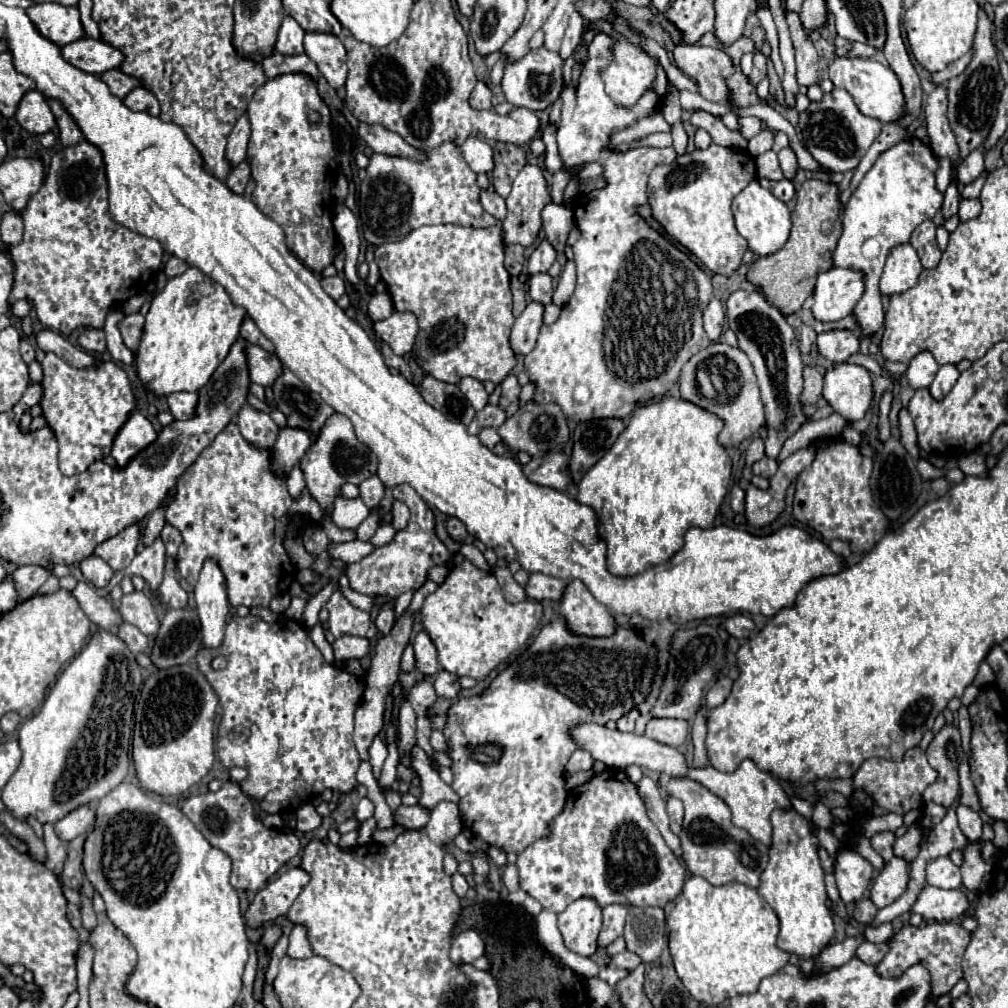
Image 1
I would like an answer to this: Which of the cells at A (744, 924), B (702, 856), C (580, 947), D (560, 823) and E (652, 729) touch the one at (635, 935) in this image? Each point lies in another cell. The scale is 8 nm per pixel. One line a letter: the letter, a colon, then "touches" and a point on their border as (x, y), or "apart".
A: touches (665, 928)
B: apart
C: apart
D: touches (647, 906)
E: apart

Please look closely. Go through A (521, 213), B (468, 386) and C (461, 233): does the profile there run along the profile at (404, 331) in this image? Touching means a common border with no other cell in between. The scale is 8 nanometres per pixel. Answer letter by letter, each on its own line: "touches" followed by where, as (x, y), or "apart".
A: apart
B: apart
C: touches (417, 325)

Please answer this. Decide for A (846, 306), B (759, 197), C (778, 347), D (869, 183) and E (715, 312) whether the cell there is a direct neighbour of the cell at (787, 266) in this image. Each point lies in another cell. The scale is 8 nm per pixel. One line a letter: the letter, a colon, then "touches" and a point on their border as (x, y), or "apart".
A: touches (816, 280)
B: touches (785, 242)
C: touches (772, 303)
D: touches (839, 236)
E: apart

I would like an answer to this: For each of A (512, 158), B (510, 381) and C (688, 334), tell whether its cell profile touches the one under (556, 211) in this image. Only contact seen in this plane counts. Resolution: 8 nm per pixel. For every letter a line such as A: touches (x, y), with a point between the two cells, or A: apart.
A: apart
B: apart
C: touches (574, 216)

